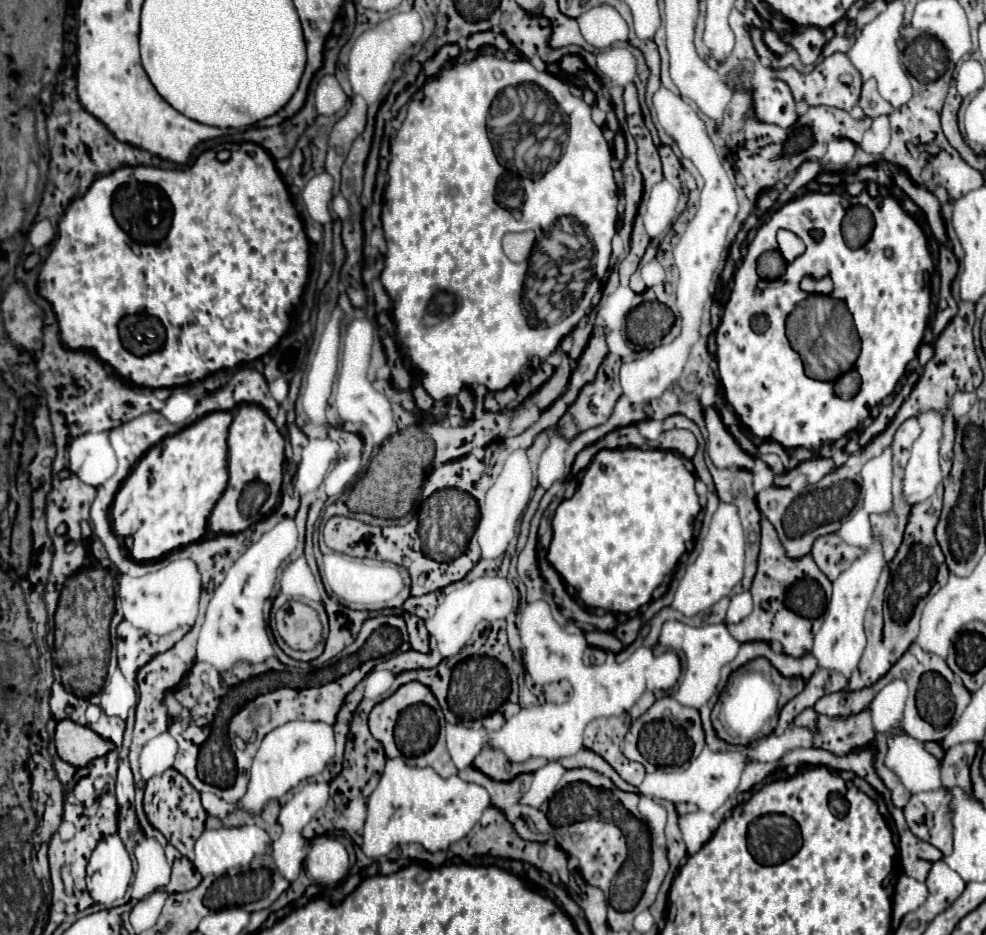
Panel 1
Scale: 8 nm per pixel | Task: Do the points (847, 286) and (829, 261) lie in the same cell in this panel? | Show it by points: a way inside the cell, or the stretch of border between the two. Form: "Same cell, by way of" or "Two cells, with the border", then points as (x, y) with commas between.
Same cell, by way of (840, 273)

